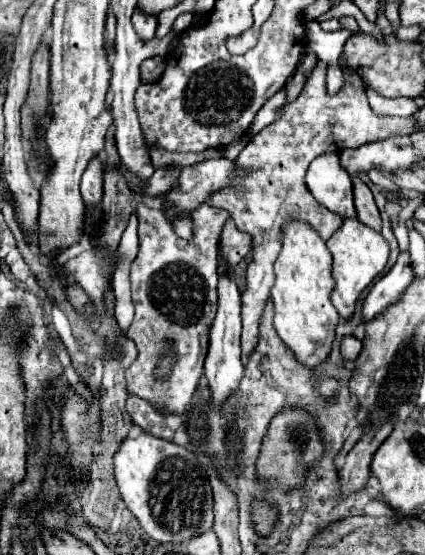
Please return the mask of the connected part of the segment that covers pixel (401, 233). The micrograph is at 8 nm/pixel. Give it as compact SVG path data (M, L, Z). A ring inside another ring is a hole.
M405 216L401 218L399 226L395 228L395 238L397 238L397 242L399 242L401 252L407 252L407 250L409 250L409 234L407 234L407 228L405 228Z

